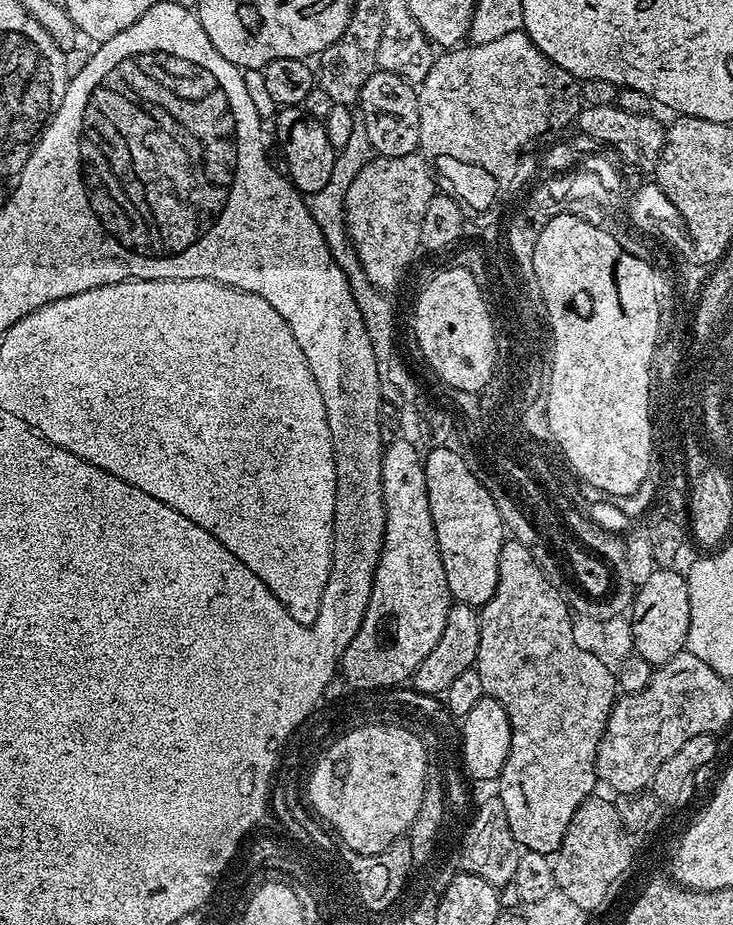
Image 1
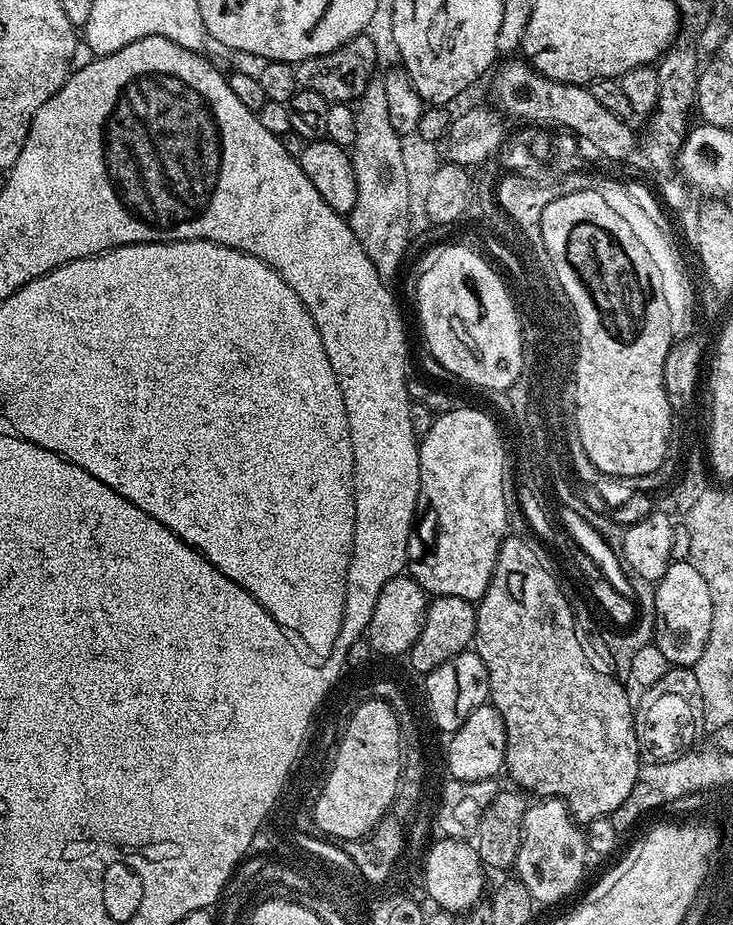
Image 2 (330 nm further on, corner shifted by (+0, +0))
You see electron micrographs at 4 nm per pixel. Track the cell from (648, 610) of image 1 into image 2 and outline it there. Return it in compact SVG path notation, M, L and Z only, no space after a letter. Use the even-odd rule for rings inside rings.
M687 560L673 562L664 577L656 584L656 639L662 654L666 654L669 665L692 668L702 658L710 635L713 585Z

